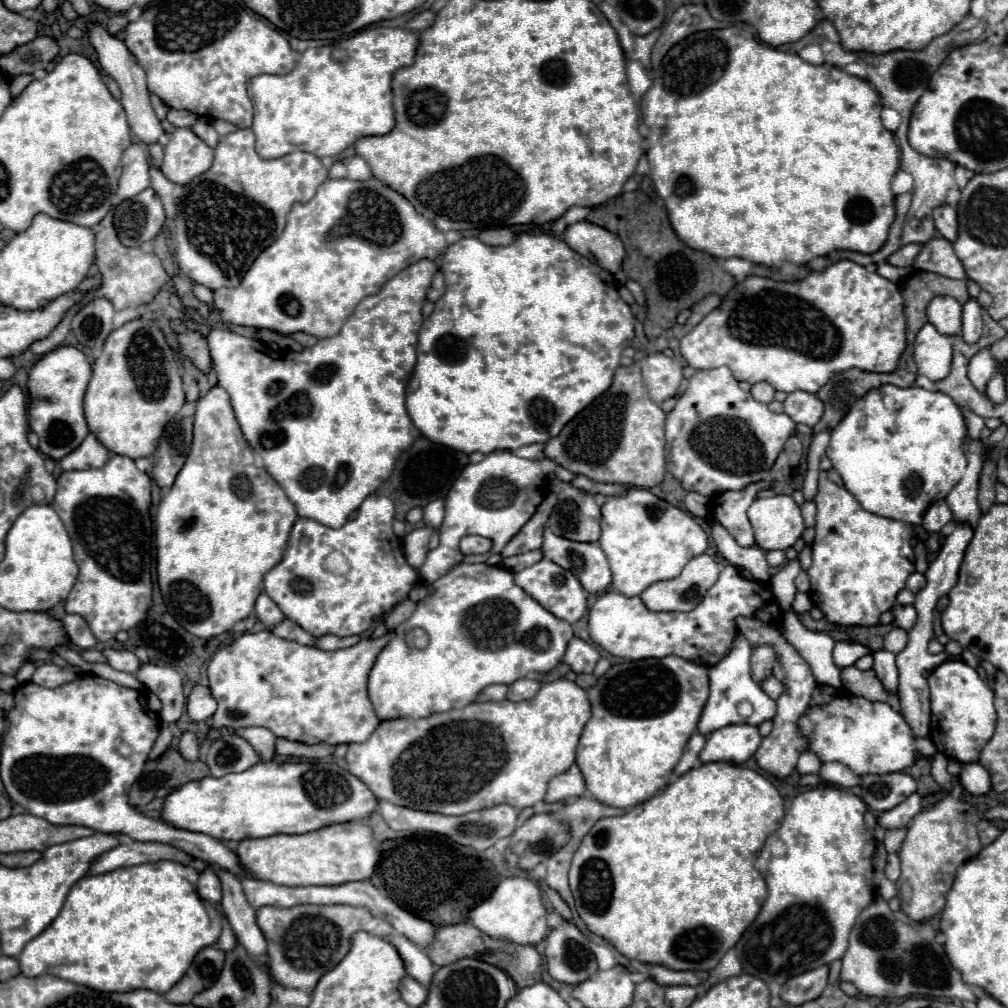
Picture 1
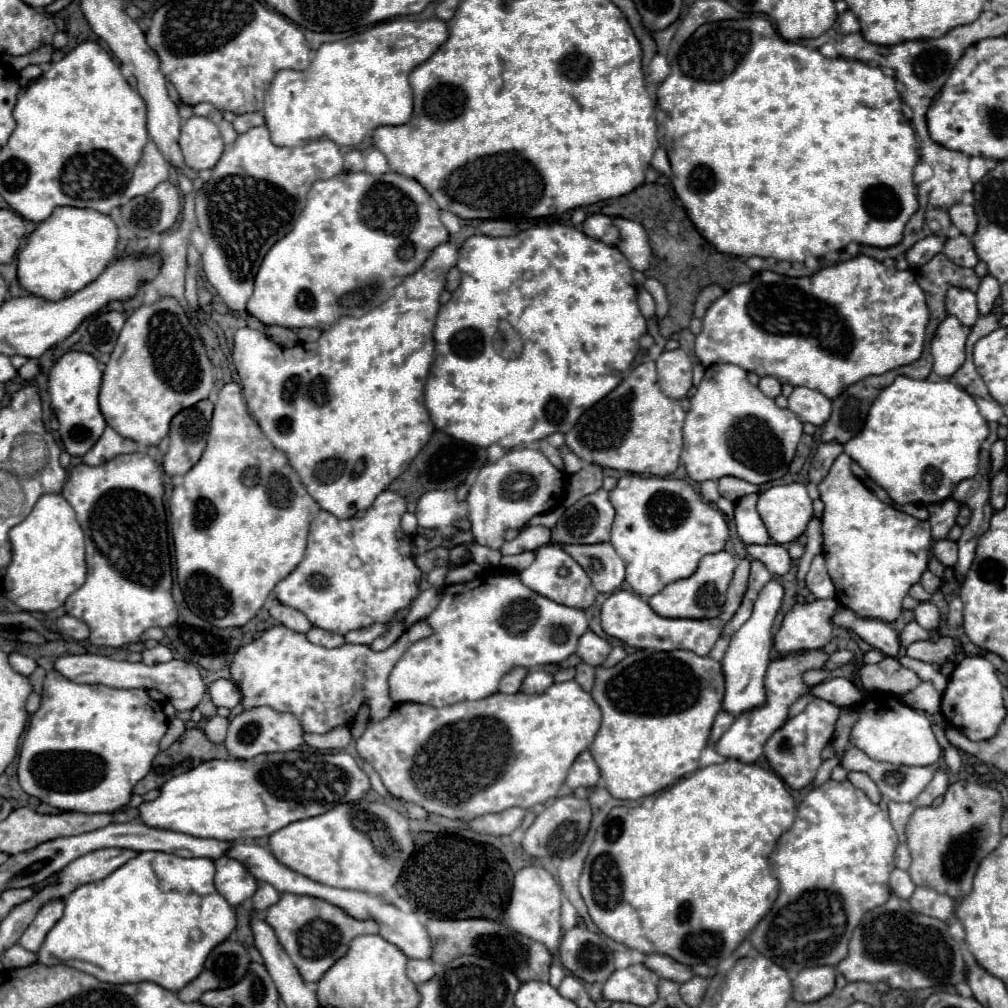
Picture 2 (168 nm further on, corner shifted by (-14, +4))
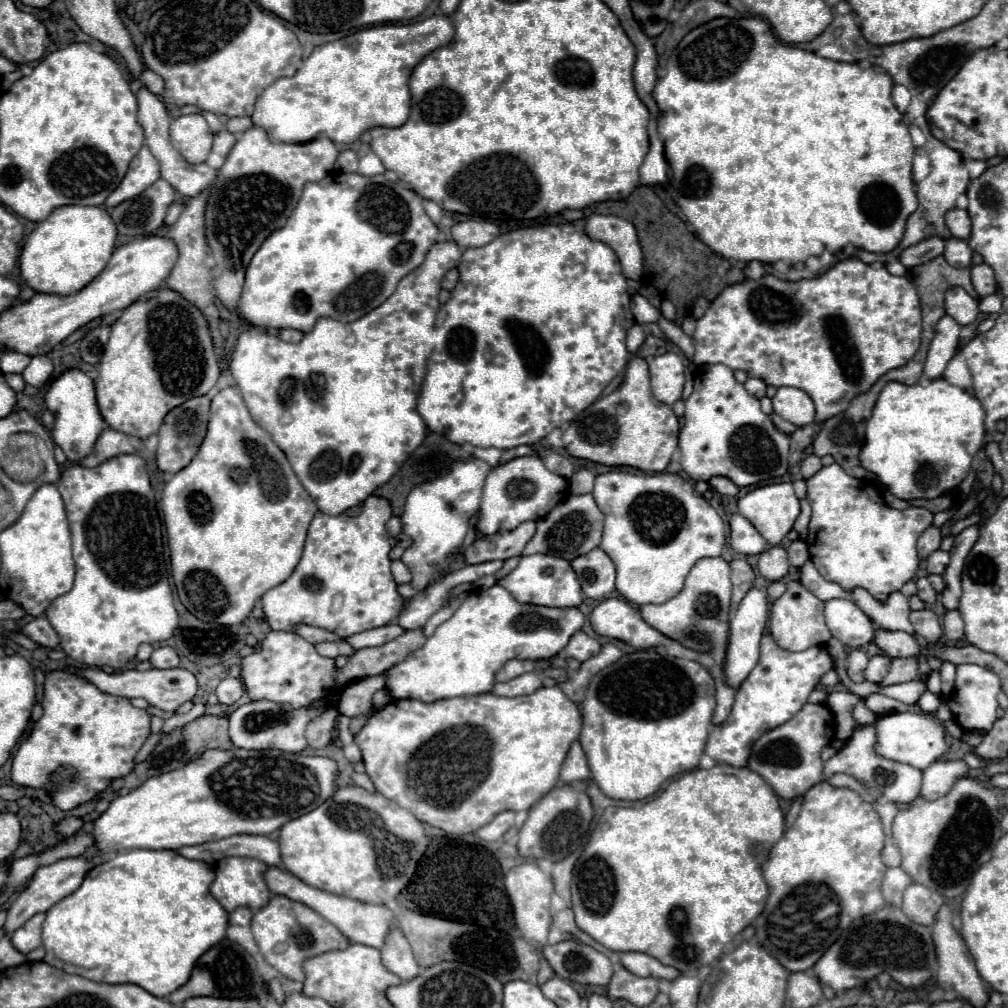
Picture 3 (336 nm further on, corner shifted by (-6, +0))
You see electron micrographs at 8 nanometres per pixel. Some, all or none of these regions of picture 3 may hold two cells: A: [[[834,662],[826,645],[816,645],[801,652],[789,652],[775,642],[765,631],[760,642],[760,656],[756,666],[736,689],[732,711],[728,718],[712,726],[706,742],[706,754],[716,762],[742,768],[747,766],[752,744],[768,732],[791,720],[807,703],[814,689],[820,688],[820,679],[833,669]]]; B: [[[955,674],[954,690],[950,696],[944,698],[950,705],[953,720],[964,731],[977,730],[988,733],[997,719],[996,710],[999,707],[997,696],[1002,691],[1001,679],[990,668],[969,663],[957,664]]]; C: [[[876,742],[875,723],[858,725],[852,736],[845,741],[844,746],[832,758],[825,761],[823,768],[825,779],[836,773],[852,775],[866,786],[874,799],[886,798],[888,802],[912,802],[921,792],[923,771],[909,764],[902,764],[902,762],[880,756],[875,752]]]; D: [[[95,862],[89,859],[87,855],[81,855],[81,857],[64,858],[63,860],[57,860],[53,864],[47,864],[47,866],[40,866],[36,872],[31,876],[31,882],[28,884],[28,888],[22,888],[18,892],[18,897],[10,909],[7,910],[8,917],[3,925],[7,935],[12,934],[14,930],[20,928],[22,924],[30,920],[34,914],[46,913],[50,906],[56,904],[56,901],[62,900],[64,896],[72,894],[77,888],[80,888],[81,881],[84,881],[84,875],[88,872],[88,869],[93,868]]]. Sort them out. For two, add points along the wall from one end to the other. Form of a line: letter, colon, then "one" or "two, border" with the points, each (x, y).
A: one
B: one
C: one
D: one

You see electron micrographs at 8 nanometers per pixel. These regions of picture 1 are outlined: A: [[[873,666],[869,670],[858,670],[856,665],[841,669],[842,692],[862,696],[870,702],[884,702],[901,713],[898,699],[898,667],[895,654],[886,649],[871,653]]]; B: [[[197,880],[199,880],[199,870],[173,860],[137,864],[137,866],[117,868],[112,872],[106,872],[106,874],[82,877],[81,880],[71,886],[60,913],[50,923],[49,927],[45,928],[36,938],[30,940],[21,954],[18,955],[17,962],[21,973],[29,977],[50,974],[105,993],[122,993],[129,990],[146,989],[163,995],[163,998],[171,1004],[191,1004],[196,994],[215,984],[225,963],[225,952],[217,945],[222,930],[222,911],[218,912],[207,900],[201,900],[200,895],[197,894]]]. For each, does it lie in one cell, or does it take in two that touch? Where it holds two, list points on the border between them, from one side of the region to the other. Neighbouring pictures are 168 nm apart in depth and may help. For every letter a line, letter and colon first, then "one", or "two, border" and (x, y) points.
A: two, border (873, 668), (881, 684), (887, 690), (896, 693)
B: two, border (216, 945), (210, 944), (204, 947), (193, 958), (183, 976), (163, 995)

